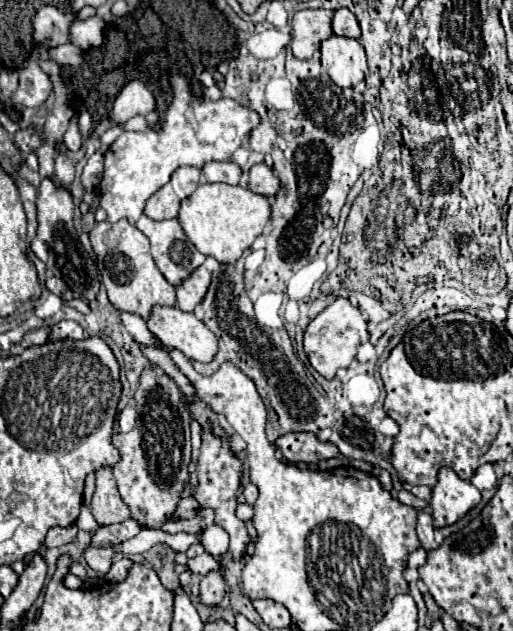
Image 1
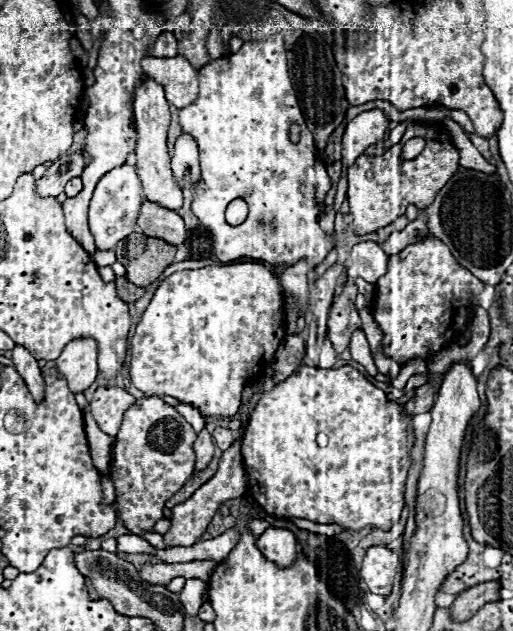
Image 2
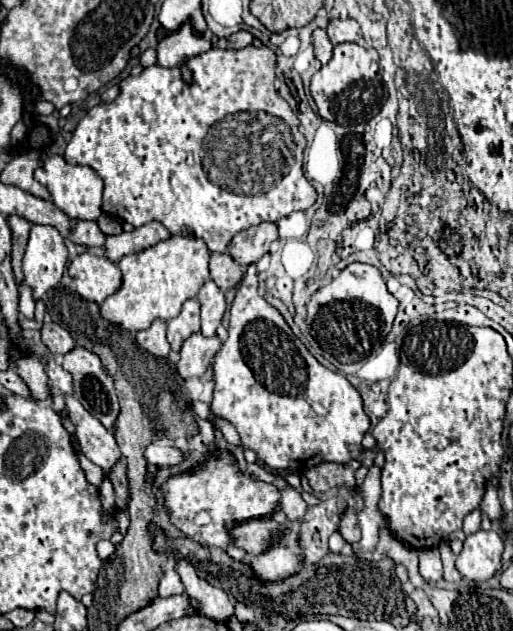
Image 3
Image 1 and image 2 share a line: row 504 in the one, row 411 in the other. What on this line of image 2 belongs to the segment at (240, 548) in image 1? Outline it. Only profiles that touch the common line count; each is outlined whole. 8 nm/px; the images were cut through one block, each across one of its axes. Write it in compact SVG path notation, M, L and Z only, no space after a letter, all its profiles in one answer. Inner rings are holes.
M244 262L176 272L160 284L130 340L132 384L146 396L172 396L184 404L192 404L202 416L234 416L240 408L246 380L264 370L264 358L266 366L274 360L280 342L286 338L284 329L282 286L264 264Z

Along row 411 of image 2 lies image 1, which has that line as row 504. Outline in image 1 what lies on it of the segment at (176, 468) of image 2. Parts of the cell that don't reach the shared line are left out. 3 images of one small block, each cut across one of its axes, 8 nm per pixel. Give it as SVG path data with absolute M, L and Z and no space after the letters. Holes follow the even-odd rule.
M156 364L142 370L134 400L138 412L134 430L112 436L112 444L120 452L120 462L112 472L122 500L132 510L132 518L146 528L160 528L168 516L174 518L180 492L188 480L190 412L174 378L160 372Z

